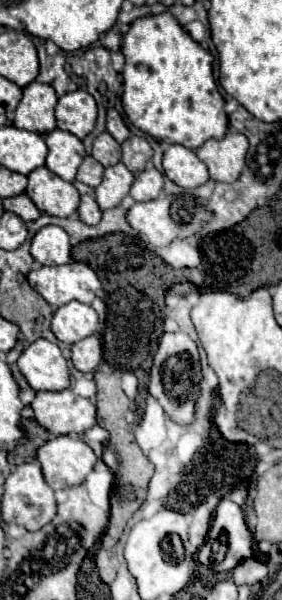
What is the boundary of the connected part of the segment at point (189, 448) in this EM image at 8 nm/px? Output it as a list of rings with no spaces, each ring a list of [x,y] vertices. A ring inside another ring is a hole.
[[[203,366],[203,378],[201,378],[201,394],[197,398],[197,418],[189,424],[189,426],[181,426],[177,422],[173,422],[165,410],[161,410],[161,404],[153,398],[147,396],[147,408],[143,414],[143,420],[133,428],[135,432],[135,440],[139,444],[139,448],[143,450],[143,454],[153,462],[155,466],[155,474],[149,482],[149,492],[147,498],[143,502],[143,506],[139,508],[139,512],[147,518],[153,516],[161,506],[163,500],[167,498],[167,494],[181,482],[183,478],[183,468],[191,462],[191,458],[195,456],[195,452],[203,446],[209,437],[211,429],[211,416],[213,416],[213,402],[215,402],[215,388],[217,388],[217,376],[209,366]]]

